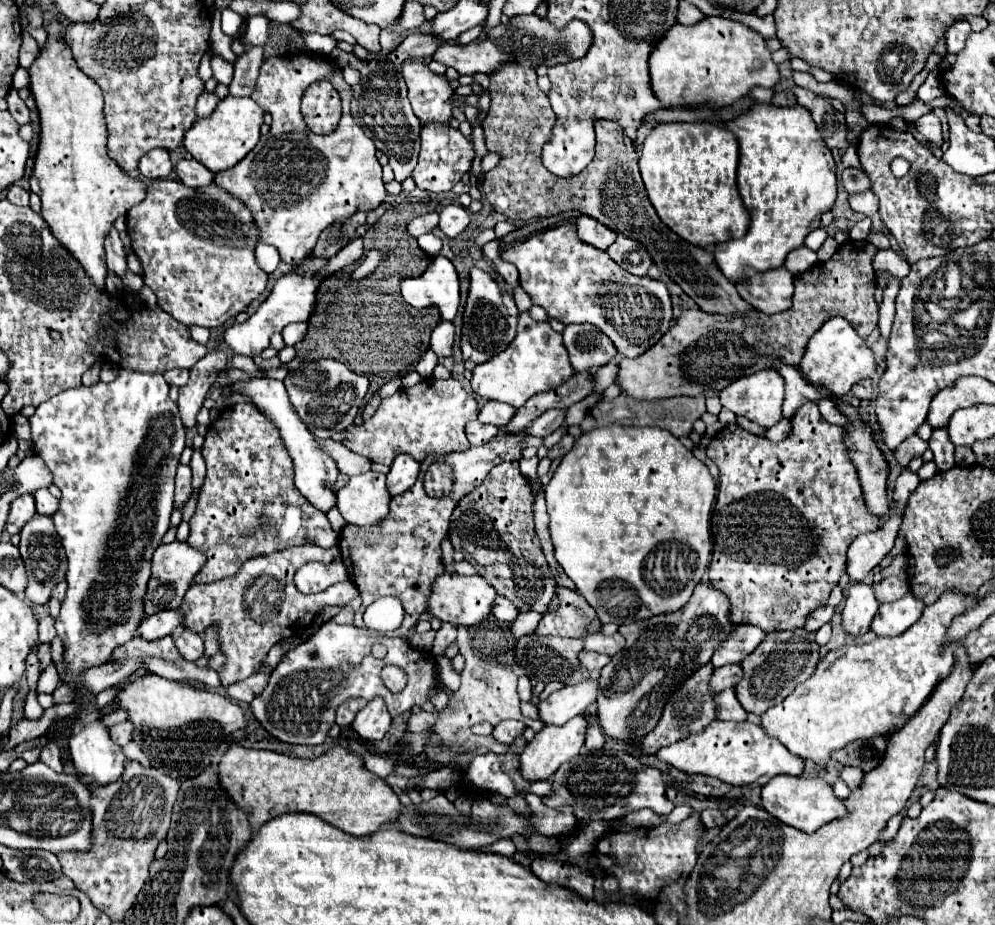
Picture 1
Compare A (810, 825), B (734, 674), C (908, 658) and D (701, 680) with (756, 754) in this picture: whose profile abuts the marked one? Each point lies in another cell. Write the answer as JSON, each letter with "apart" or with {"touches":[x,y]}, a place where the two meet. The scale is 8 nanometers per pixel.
{"A":{"touches":[779,774]},"B":"apart","C":{"touches":[781,743]},"D":{"touches":[684,738]}}

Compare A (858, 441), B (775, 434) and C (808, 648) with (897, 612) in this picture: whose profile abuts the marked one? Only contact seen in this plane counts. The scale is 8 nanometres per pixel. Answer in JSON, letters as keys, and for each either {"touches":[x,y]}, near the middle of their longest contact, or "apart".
{"A":"apart","B":"apart","C":"apart"}

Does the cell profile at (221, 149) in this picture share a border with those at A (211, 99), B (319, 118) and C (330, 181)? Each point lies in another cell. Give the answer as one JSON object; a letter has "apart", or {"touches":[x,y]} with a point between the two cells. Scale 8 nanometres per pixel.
{"A":{"touches":[209,113]},"B":"apart","C":{"touches":[242,158]}}

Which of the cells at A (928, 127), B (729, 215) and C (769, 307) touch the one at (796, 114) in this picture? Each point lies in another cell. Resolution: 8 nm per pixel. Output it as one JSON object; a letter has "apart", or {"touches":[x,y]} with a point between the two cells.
{"A":"apart","B":{"touches":[737,188]},"C":{"touches":[757,270]}}

